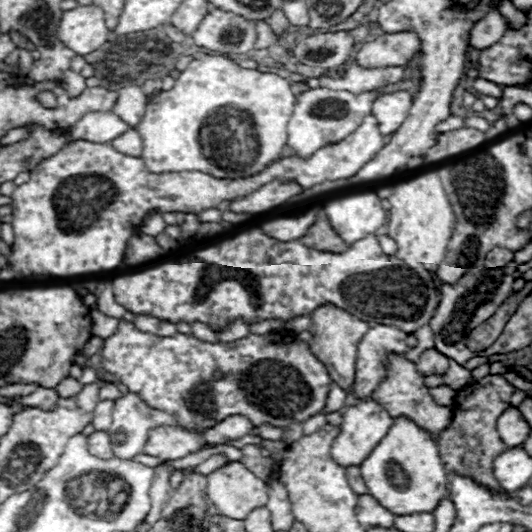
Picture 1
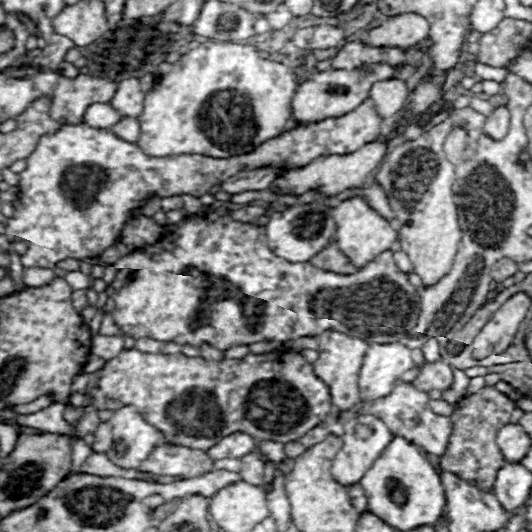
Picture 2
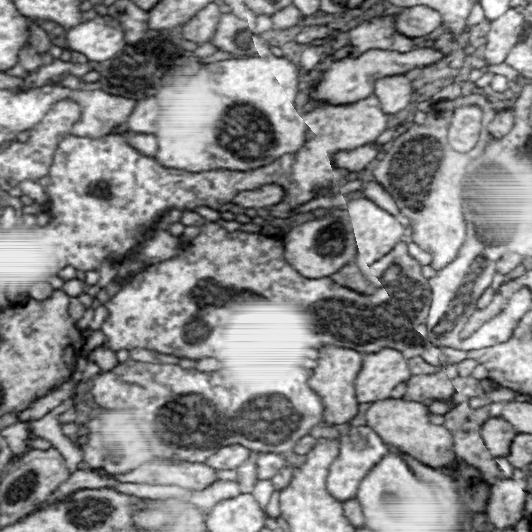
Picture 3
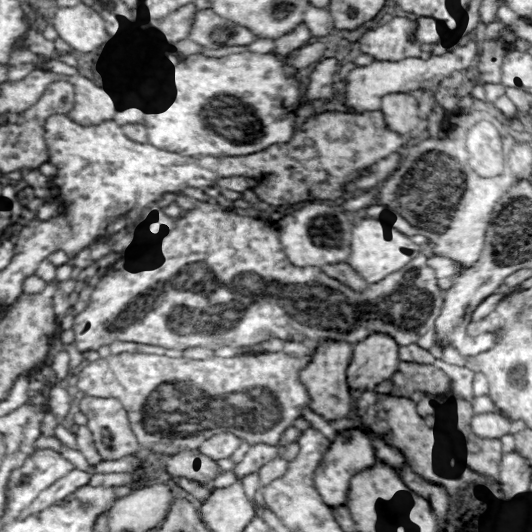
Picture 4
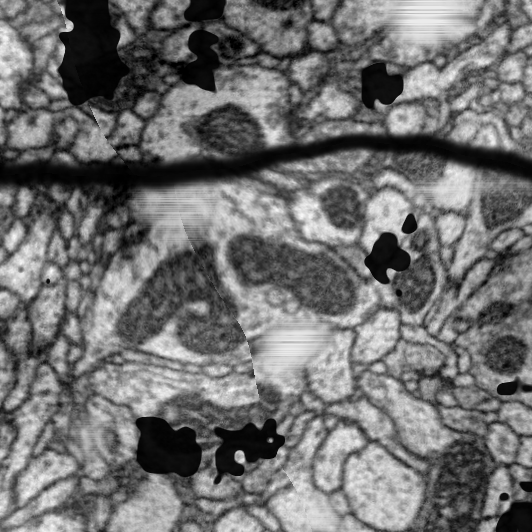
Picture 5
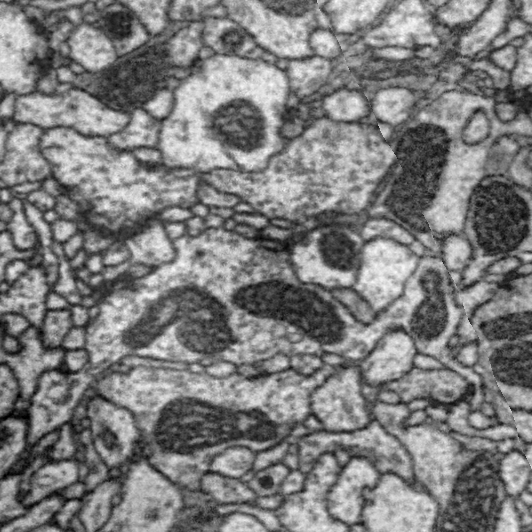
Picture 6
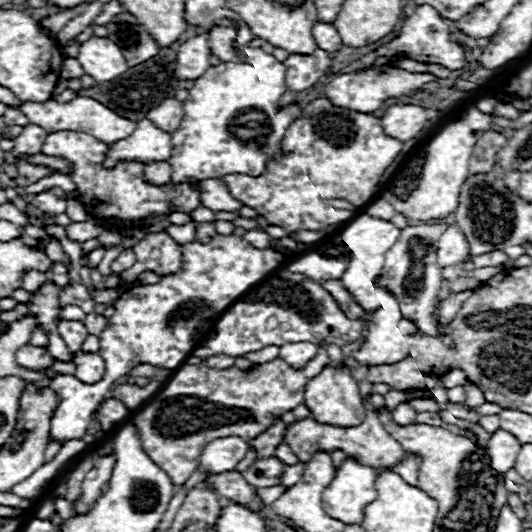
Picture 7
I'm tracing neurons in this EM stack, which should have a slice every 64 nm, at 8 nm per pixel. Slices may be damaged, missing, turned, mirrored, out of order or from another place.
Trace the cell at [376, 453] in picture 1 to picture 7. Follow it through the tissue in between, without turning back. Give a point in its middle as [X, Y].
[400, 524]

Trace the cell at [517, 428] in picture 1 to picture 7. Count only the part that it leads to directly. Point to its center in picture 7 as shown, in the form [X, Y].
[504, 447]

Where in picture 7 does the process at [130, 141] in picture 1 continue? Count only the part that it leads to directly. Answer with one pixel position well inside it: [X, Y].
[158, 172]

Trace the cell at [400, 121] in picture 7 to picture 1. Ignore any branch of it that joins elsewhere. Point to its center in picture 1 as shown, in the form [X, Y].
[391, 111]

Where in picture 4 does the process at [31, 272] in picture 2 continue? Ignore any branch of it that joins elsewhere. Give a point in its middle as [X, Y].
[33, 285]

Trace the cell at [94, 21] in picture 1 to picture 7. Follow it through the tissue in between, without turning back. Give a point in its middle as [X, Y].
[101, 59]

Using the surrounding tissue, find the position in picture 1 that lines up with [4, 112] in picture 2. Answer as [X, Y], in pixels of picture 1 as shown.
[3, 125]

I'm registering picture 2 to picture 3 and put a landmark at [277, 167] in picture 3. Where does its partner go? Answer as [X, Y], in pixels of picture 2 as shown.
[258, 153]

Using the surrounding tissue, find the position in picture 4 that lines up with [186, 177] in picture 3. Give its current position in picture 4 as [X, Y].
[179, 160]

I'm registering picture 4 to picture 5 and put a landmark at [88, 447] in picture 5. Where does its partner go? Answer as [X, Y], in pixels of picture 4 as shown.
[86, 446]

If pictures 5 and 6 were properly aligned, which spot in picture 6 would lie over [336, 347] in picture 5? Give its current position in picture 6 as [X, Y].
[339, 375]

